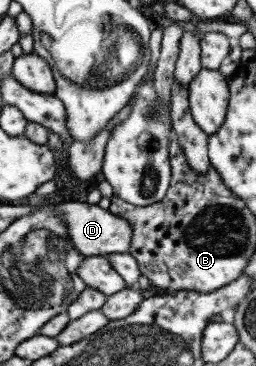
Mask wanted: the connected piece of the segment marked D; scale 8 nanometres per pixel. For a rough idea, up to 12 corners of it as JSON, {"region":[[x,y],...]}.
{"region":[[69,200],[60,206],[67,239],[81,256],[126,253],[122,216]]}

